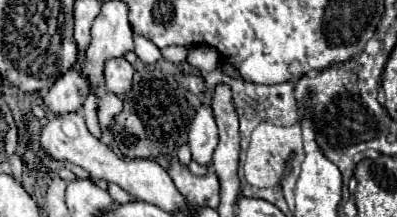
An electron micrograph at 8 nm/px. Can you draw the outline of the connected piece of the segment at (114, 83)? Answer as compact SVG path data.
M109 58L105 62L105 68L103 68L107 90L115 92L117 96L129 92L133 72L135 72L135 68L125 58Z

